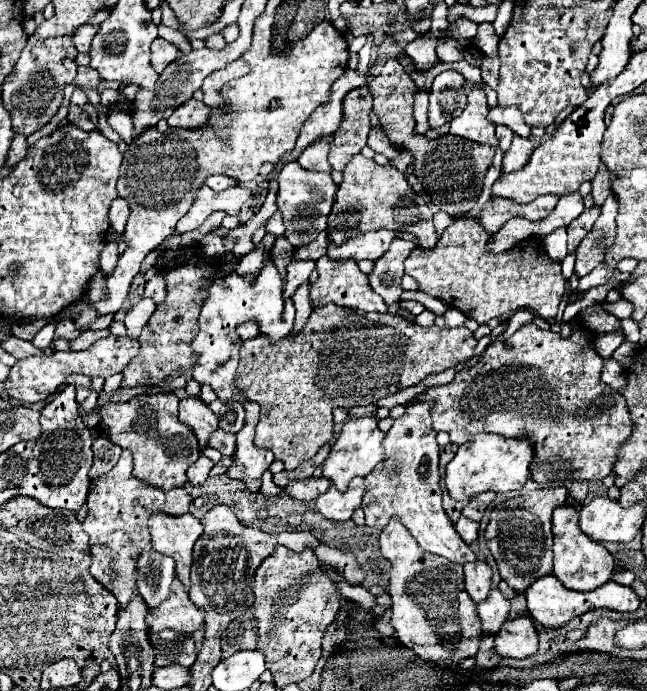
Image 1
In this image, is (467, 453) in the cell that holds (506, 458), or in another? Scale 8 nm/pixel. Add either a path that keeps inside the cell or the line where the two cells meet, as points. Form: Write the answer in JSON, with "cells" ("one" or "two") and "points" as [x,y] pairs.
{"cells":"one","points":[[486,456]]}

